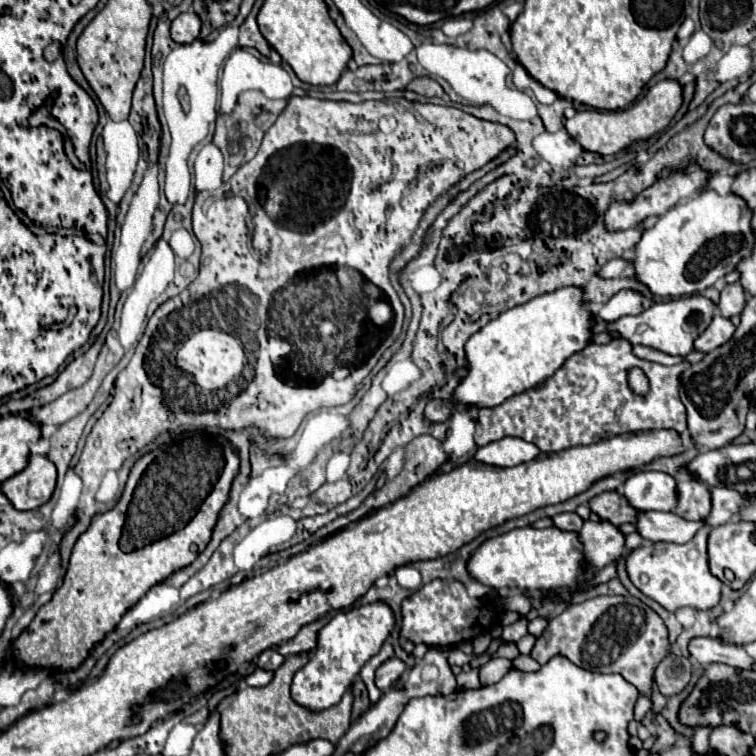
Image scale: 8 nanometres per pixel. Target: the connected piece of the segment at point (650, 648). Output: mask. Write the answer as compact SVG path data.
M598 596L592 600L586 600L582 604L570 604L560 616L548 622L548 628L544 630L542 638L536 640L532 648L532 658L538 664L546 664L554 656L564 656L576 666L590 670L590 672L602 672L602 674L620 674L624 680L628 680L632 686L638 688L638 692L650 696L650 686L654 678L654 668L658 662L670 652L668 650L668 630L662 622L662 618L652 612L646 604L632 596Z

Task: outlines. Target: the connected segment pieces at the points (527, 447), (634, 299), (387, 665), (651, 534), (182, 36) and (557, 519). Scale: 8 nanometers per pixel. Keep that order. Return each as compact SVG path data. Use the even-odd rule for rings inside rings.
M506 436L502 440L496 440L478 448L474 458L492 466L516 466L522 462L534 460L538 454L540 450L534 444L520 438Z
M620 290L618 294L614 294L598 312L598 316L606 322L616 322L622 316L628 314L640 314L646 308L650 308L652 302L648 298L644 298L640 292L632 292L632 290Z
M388 658L378 670L376 670L376 686L380 688L380 692L390 690L406 672L406 666L402 660L398 658Z
M638 512L636 532L650 542L688 542L704 522L680 520L674 512Z
M186 10L172 20L170 36L174 42L190 44L192 40L198 38L198 34L200 34L200 18L192 10Z
M566 512L566 514L556 514L552 516L552 522L556 528L566 530L566 532L578 532L582 528L582 518L576 512Z

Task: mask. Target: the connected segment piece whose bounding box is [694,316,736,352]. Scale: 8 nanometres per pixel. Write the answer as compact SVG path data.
M714 316L710 326L694 340L696 352L710 352L712 348L718 348L720 344L728 342L734 332L734 324L730 320L724 320L722 316Z

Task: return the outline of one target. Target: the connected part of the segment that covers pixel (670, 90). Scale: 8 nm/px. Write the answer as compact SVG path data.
M660 80L646 92L646 96L636 100L626 110L616 110L616 112L582 110L576 112L572 118L566 118L564 128L588 152L596 152L602 156L618 154L620 150L628 148L636 140L646 140L652 134L664 130L674 118L674 114L678 112L680 104L682 104L682 86L676 80Z

